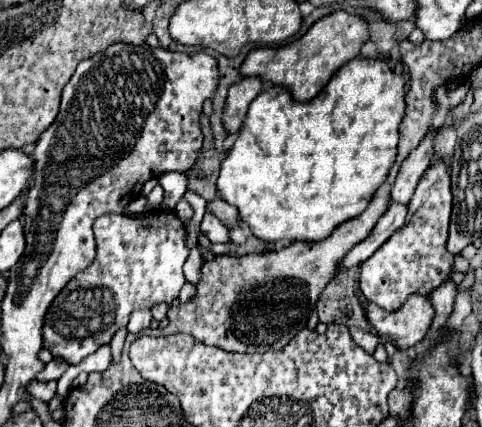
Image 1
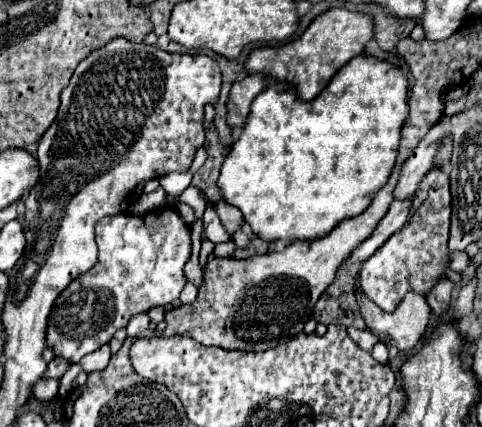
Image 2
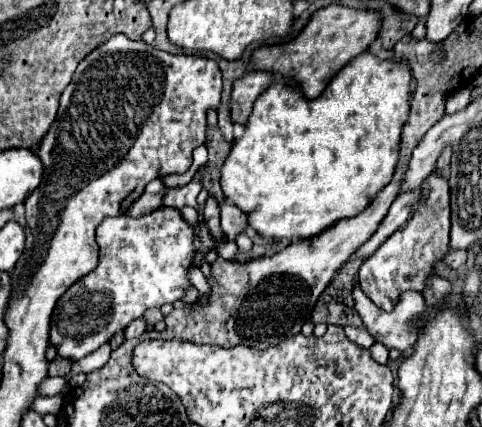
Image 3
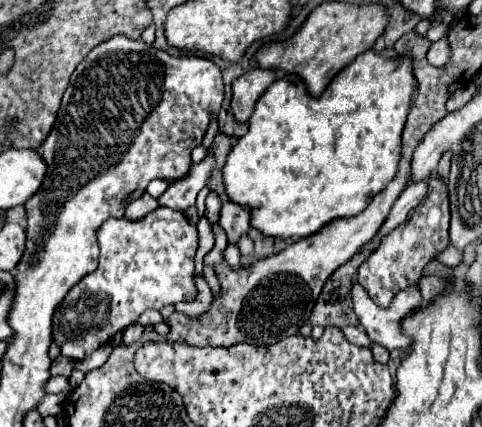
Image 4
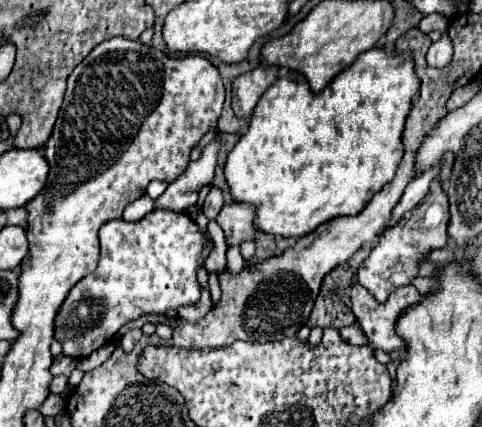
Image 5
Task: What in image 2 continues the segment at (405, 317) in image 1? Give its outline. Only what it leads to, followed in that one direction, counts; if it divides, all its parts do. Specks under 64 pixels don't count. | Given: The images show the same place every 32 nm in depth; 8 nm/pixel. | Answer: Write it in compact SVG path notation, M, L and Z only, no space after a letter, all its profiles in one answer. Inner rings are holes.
M358 292L356 298L358 298L360 312L362 312L364 320L366 320L368 330L374 332L378 336L378 340L382 340L384 344L392 344L392 346L396 346L402 352L414 348L414 344L424 336L424 332L428 328L428 322L430 322L430 316L432 316L432 308L428 306L426 298L422 294L416 294L416 292L406 294L406 298L402 300L402 304L394 312L384 312L376 304L372 304L372 300L364 298L362 292Z

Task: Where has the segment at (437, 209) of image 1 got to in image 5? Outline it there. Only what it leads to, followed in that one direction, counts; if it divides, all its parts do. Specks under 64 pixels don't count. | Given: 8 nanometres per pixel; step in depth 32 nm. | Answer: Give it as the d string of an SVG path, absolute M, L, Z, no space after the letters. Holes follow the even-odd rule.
M432 180L428 196L410 210L404 220L400 220L394 228L388 228L382 236L378 246L370 252L370 256L358 268L358 282L372 292L372 296L384 304L388 296L400 288L412 284L418 276L418 264L436 248L444 248L448 242L448 196L440 184L440 180Z

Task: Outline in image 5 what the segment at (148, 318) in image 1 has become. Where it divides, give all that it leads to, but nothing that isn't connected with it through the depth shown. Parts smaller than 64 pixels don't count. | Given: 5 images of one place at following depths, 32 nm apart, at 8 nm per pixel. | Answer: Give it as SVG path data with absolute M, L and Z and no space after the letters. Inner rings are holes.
M136 328L136 330L128 330L128 332L122 336L120 346L128 352L128 350L134 348L134 344L140 340L140 336L142 336L142 330L140 330L140 328Z

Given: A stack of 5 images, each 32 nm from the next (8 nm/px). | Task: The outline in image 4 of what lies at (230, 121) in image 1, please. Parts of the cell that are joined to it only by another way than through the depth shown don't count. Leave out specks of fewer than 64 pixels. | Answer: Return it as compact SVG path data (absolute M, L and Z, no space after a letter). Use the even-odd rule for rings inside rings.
M256 68L252 72L242 74L238 80L232 82L232 100L238 104L240 112L232 112L234 120L248 122L256 100L264 94L264 90L276 80L274 70Z

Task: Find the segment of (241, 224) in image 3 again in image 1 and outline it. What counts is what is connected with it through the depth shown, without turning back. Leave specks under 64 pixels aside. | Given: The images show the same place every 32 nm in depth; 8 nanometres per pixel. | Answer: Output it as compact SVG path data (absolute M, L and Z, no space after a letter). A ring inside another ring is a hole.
M214 198L214 200L210 200L206 212L212 212L212 214L214 214L226 228L230 228L230 226L238 220L238 210L236 210L236 206L224 202L222 198Z

